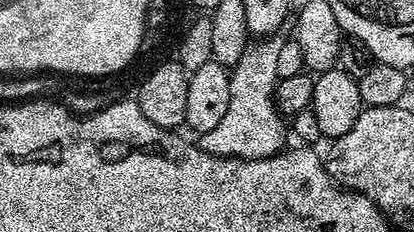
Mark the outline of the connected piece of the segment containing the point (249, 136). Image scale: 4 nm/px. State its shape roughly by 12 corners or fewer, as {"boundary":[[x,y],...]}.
{"boundary":[[269,35],[232,66],[231,103],[199,145],[217,157],[286,148],[279,47]]}

